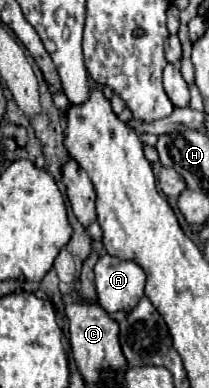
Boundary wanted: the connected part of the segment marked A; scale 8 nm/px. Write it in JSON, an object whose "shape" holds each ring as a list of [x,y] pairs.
{"shape":[[[109,254],[99,256],[95,264],[95,288],[97,288],[97,302],[111,314],[117,310],[131,312],[135,304],[143,298],[145,288],[145,272],[131,260],[119,260]]]}

